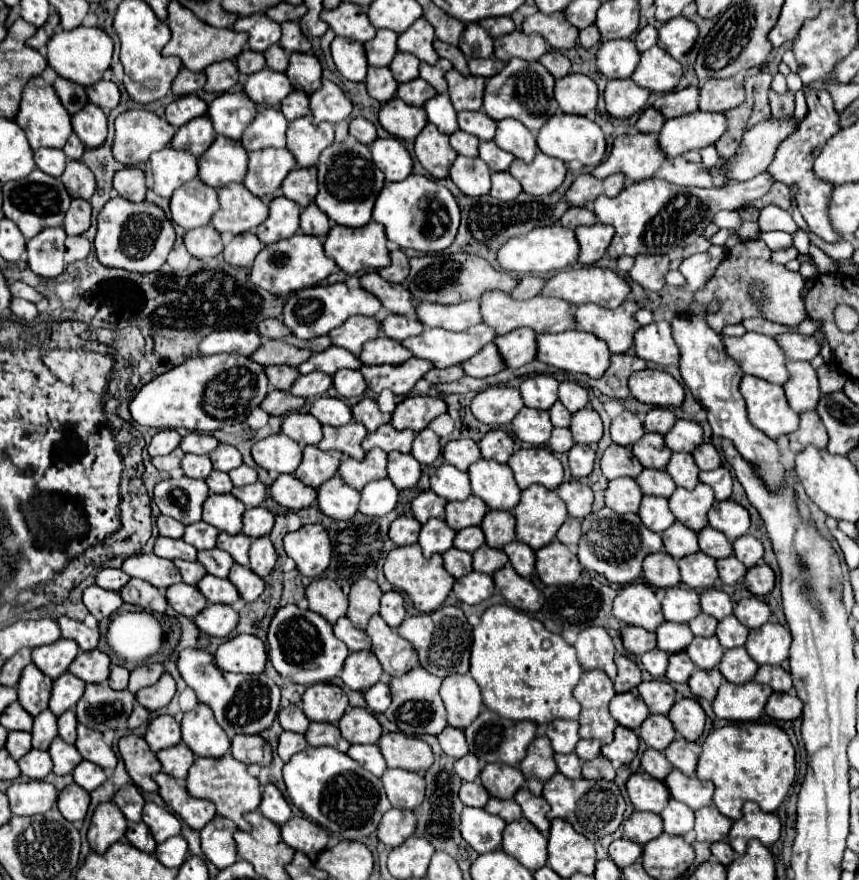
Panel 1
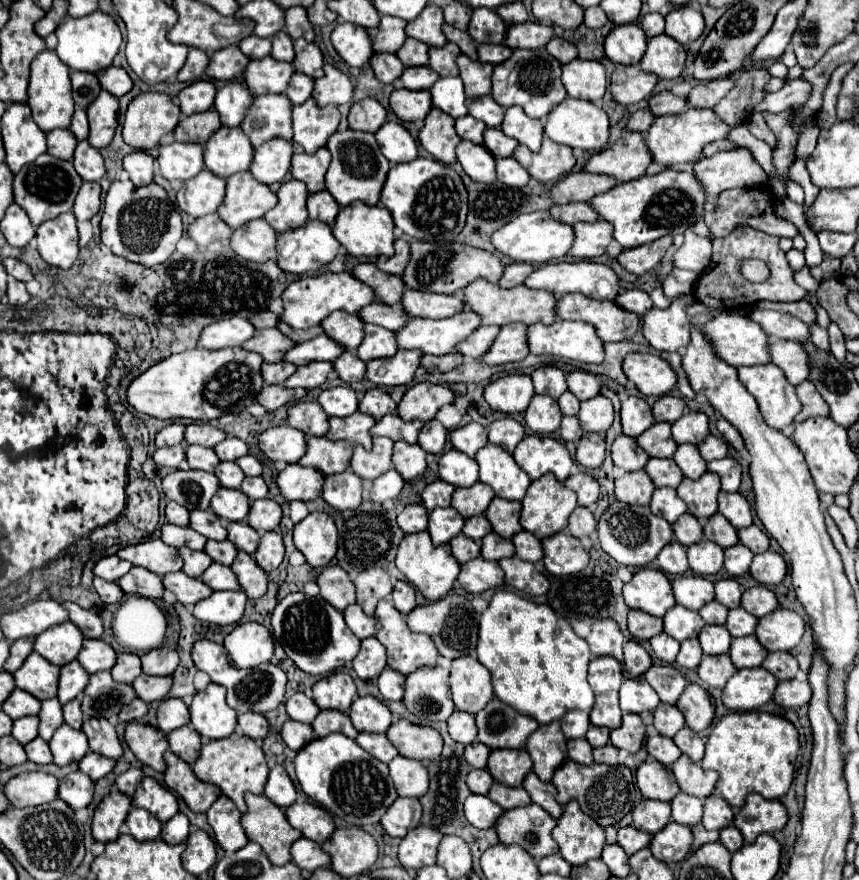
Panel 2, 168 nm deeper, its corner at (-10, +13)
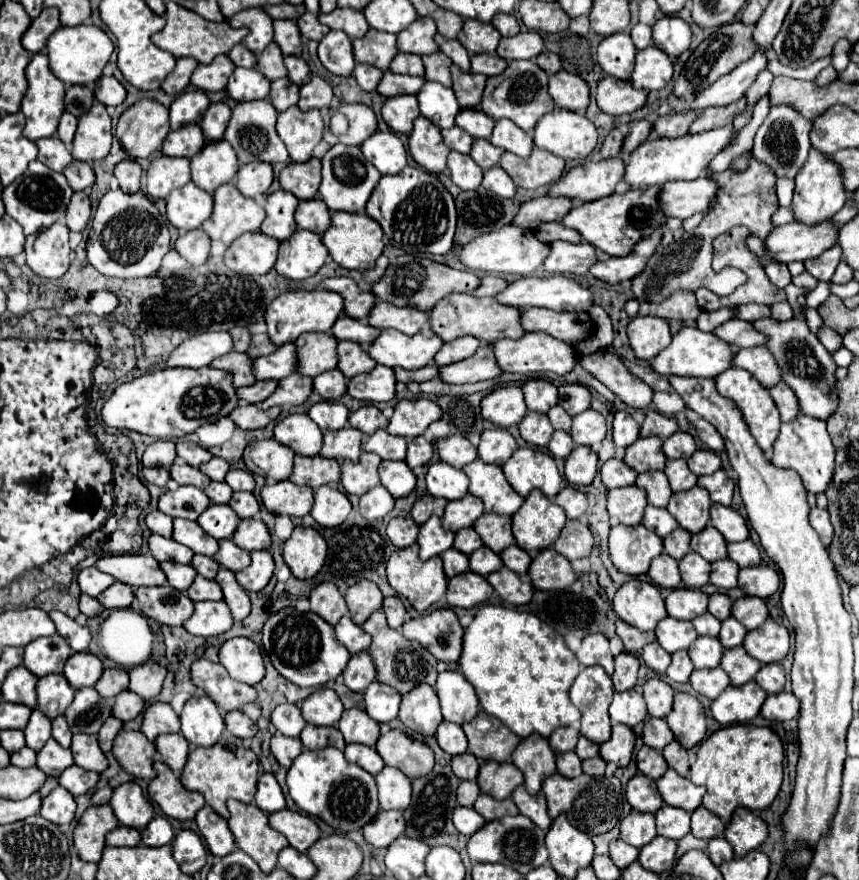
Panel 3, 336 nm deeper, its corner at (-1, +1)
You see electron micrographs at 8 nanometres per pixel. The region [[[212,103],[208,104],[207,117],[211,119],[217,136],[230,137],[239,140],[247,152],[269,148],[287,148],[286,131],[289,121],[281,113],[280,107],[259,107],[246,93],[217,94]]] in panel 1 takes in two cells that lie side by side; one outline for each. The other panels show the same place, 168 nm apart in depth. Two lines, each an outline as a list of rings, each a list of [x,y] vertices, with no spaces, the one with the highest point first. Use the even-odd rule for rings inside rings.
[[[243,92],[217,95],[208,104],[207,117],[211,119],[217,136],[239,140],[256,118],[260,107]]]
[[[260,107],[254,121],[244,131],[239,144],[247,152],[269,148],[287,148],[286,131],[289,121],[281,113],[280,107]]]

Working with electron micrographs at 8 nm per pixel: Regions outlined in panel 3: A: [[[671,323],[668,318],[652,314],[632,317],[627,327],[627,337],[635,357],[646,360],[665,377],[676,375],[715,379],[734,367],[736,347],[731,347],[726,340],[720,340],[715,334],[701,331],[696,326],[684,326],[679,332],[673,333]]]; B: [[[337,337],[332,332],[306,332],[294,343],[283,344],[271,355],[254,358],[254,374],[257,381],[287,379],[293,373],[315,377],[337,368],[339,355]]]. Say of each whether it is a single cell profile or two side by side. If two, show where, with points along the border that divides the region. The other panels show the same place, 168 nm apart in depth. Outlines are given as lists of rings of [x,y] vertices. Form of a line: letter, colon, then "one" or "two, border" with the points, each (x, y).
A: two, border (674, 333), (672, 340), (649, 362)
B: two, border (294, 343), (298, 358), (298, 372)

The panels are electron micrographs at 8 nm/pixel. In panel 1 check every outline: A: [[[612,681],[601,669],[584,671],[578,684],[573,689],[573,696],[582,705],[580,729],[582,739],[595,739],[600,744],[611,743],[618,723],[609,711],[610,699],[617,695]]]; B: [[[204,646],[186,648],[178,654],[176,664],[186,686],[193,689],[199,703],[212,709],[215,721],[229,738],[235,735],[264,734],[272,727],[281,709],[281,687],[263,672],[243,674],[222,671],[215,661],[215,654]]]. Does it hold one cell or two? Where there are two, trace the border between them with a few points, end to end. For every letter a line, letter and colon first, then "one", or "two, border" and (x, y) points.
A: one
B: one

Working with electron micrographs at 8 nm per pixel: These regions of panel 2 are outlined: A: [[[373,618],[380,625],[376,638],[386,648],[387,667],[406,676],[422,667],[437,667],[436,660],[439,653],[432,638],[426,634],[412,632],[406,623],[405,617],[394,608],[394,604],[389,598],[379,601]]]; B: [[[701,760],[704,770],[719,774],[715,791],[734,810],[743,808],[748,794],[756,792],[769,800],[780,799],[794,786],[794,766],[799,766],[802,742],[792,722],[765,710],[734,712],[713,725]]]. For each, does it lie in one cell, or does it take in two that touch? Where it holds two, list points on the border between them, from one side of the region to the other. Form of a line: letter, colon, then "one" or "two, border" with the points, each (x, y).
A: one
B: one

